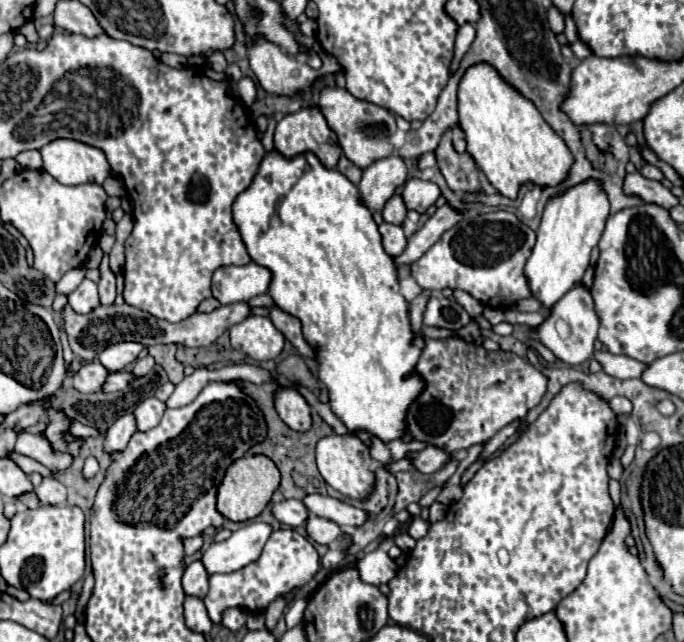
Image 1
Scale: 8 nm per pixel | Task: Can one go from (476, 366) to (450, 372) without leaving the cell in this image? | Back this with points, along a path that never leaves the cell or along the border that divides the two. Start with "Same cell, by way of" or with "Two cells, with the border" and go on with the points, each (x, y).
Same cell, by way of (478, 369)

